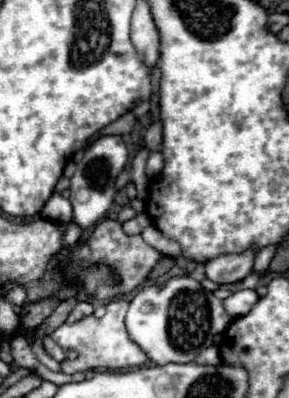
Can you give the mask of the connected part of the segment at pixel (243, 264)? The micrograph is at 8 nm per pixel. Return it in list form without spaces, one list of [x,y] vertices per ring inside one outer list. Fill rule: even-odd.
[[[252,245],[250,249],[242,253],[226,253],[220,257],[214,257],[206,263],[206,277],[216,283],[234,283],[244,279],[254,265],[258,249]]]

